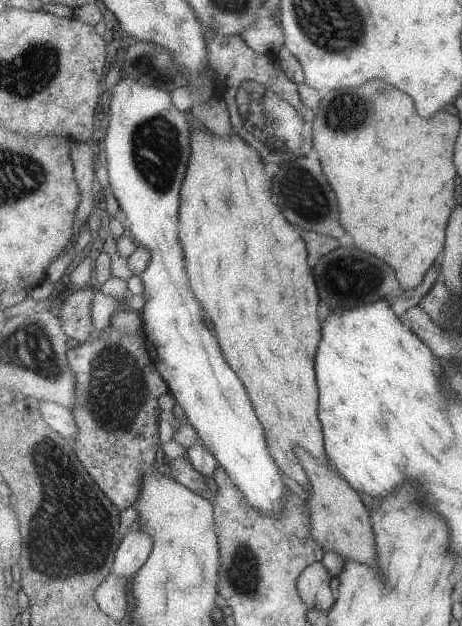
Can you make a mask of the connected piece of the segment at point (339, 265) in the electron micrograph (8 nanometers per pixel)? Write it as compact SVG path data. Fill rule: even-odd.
M340 248L330 252L328 256L322 258L322 262L316 266L316 274L318 274L317 288L320 301L321 322L326 322L326 316L334 310L350 310L350 308L358 308L358 306L368 306L380 300L386 300L388 304L396 312L397 316L403 319L406 312L414 306L420 305L420 302L427 296L428 292L436 286L436 282L440 280L441 258L434 263L426 276L424 282L414 290L404 290L402 288L397 273L392 266L389 266L384 260L370 256L362 250L356 248Z

